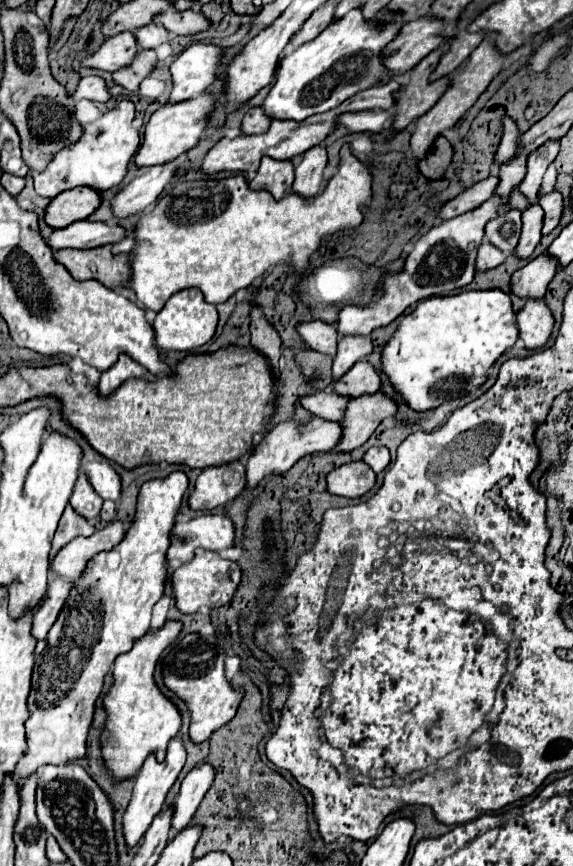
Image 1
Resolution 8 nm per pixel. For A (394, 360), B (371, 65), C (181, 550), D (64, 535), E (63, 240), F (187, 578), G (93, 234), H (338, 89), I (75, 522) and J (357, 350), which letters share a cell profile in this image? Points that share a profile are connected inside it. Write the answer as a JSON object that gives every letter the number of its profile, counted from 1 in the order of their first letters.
{"A":1,"B":2,"C":3,"D":4,"E":5,"F":6,"G":5,"H":2,"I":4,"J":7}

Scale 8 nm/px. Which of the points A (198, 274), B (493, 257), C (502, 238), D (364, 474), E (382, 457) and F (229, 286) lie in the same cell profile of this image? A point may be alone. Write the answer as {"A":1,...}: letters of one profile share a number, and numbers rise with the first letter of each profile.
{"A":1,"B":2,"C":3,"D":4,"E":5,"F":1}

